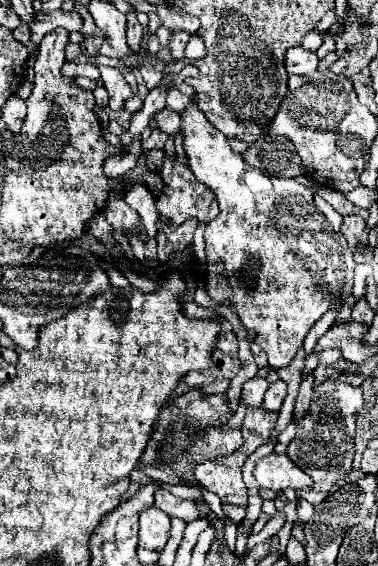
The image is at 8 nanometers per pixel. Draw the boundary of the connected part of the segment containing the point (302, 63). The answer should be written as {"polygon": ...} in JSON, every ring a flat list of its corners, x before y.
{"polygon":[[301,46,287,50,285,68,287,68,289,74,299,74,299,76,311,74,311,72,317,70,317,64,319,64,319,60,317,60,315,52,307,52]]}

